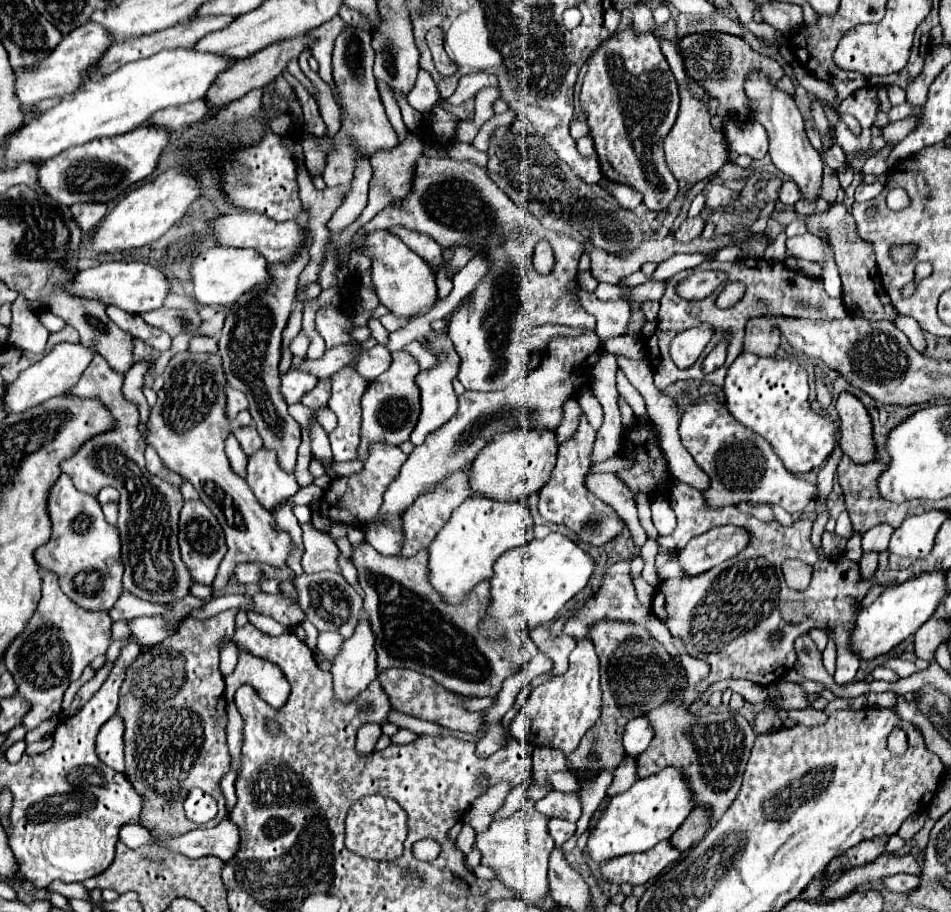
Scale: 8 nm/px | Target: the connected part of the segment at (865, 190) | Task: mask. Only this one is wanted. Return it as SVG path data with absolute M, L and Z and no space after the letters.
M862 181L862 183L856 187L854 197L856 197L856 201L870 201L870 199L874 199L882 189L884 189L884 185L880 185L880 183L864 183L864 181Z

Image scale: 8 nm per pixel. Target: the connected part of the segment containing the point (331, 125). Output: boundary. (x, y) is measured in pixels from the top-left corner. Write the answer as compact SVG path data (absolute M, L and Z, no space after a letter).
M302 53L298 57L300 69L314 83L314 87L316 87L316 103L318 103L320 115L322 115L326 127L328 127L328 135L334 135L340 129L340 107L334 101L334 95L330 91L330 85L326 81L322 81L320 75L308 67L308 63L306 63L308 57L310 57L310 53Z

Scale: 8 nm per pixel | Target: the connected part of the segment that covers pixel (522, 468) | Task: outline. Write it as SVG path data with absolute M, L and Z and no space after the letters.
M514 429L506 433L494 435L494 439L478 453L470 467L470 485L474 493L488 495L490 499L500 501L522 501L534 491L542 489L544 483L550 479L550 473L556 465L558 441L556 431L528 431L528 429Z

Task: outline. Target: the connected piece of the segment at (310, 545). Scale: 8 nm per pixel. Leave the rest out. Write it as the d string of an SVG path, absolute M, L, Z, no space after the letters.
M310 523L302 525L304 529L304 557L302 569L304 573L318 573L318 571L340 571L338 545L324 533L314 531Z

